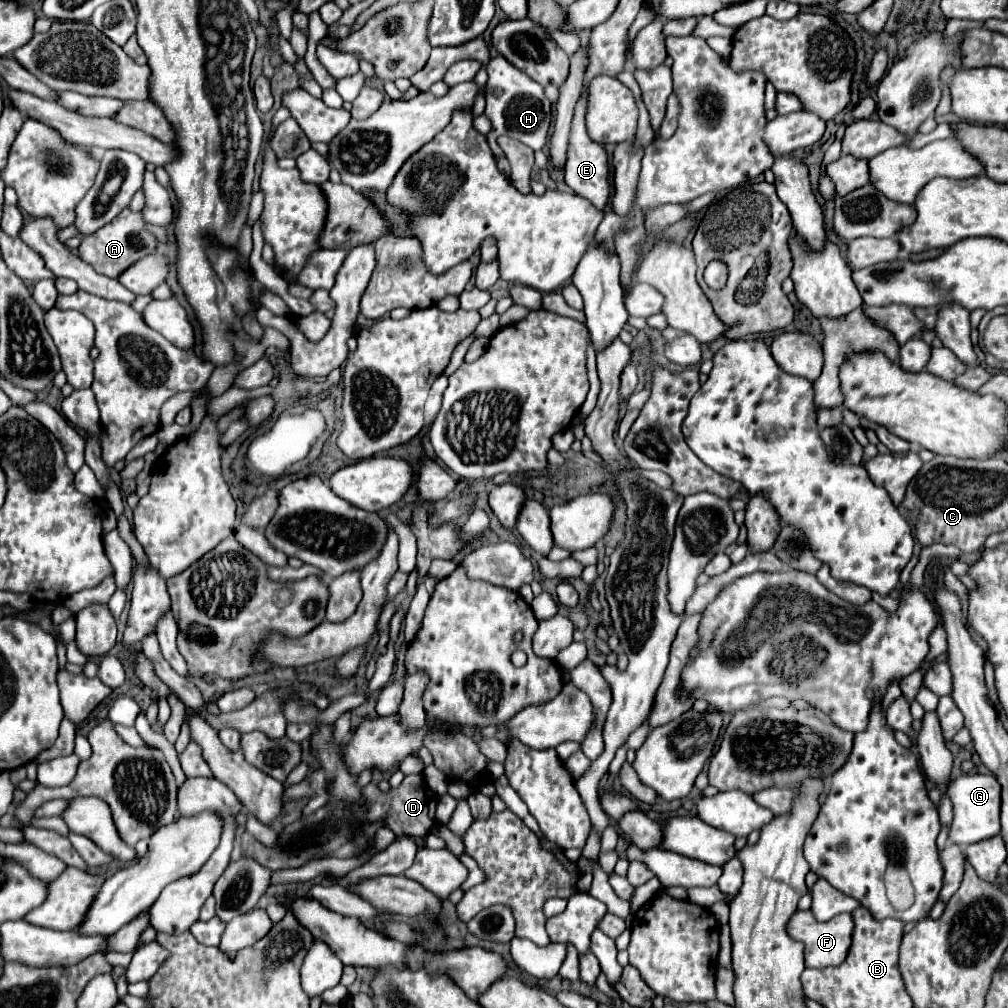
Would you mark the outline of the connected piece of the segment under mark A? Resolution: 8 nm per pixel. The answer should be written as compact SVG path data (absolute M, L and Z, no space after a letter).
M122 210L118 218L114 218L112 222L108 222L94 234L88 234L82 238L78 246L78 256L84 262L88 262L96 272L110 276L110 278L118 278L130 264L134 264L138 258L150 254L156 248L154 236L150 236L142 226L144 226L144 218L140 212Z

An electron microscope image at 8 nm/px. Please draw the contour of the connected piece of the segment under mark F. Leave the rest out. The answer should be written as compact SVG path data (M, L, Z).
M798 910L788 922L788 932L794 940L804 942L804 960L808 968L826 968L826 966L838 966L846 960L846 954L852 944L852 932L854 932L854 918L850 914L838 914L828 922L818 922L810 910Z

